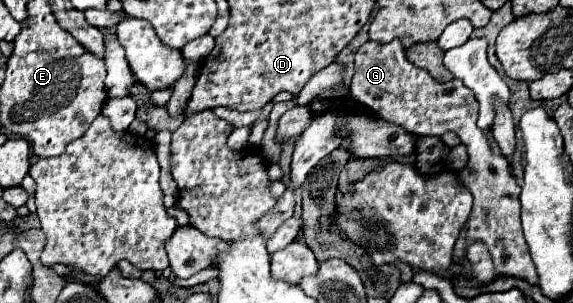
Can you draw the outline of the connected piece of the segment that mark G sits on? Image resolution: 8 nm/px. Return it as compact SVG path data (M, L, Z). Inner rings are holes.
M399 40L389 44L363 44L355 54L355 76L351 80L351 96L365 104L367 108L375 110L383 120L393 120L401 124L407 132L419 136L443 136L445 132L455 132L461 142L467 146L469 164L465 174L457 176L457 180L473 194L473 210L469 220L463 224L461 234L455 242L453 262L467 264L467 248L473 242L483 242L493 258L493 266L497 274L517 276L527 280L531 286L539 282L535 264L531 260L527 242L521 230L521 204L519 192L521 186L511 176L509 164L503 156L493 154L485 134L477 128L477 100L461 80L451 82L437 82L429 76L429 72L413 66L407 56L405 48L401 48Z

